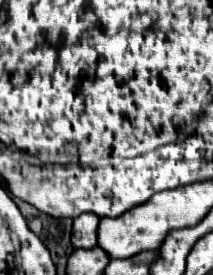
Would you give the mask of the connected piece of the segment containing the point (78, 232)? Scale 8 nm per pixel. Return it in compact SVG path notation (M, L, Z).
M82 213L74 219L72 229L72 245L82 249L92 249L98 245L98 221L100 217L94 213Z

